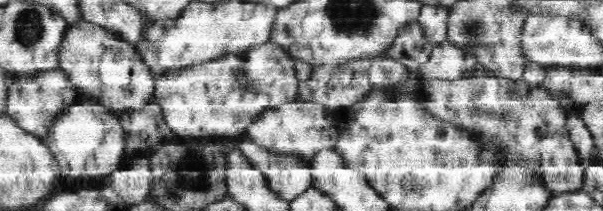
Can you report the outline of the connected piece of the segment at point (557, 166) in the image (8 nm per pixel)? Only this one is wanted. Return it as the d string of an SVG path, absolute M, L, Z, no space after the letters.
M473 75L463 79L425 79L423 89L419 93L427 109L435 111L439 119L459 119L459 123L467 123L467 127L475 127L475 131L487 131L487 135L503 135L506 146L503 165L526 162L534 164L534 167L541 167L546 183L555 194L578 190L584 186L587 164L582 163L578 148L565 129L566 111L559 109L555 98L543 87L534 88L525 83L525 80L511 81L493 75L487 77Z

